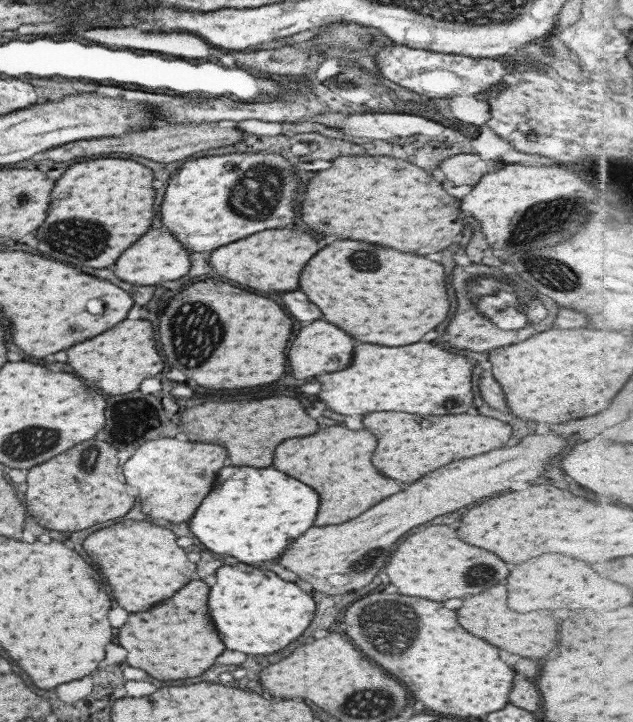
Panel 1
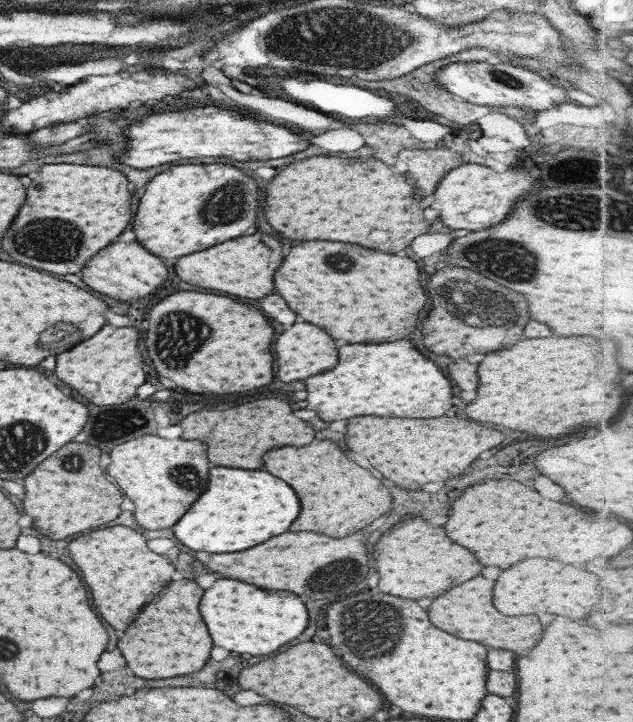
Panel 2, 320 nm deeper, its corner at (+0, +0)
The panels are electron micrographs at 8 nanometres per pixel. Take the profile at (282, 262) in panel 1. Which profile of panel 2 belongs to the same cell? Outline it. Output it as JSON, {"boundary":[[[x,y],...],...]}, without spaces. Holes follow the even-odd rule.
{"boundary":[[[251,234],[251,236],[239,236],[229,242],[223,242],[221,246],[211,246],[203,252],[193,252],[177,260],[175,274],[183,282],[191,282],[205,290],[223,290],[231,296],[241,298],[263,298],[271,294],[273,290],[273,272],[281,264],[281,244],[267,236],[267,234]],[[221,280],[221,282],[219,282]]]}

